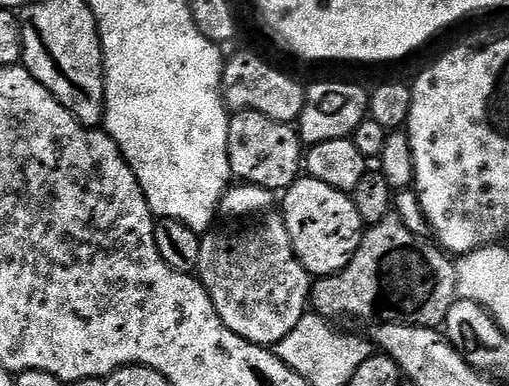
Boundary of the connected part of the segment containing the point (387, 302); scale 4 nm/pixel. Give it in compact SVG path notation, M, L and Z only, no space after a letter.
M387 216L365 231L352 260L339 274L319 277L311 285L309 305L313 313L327 320L355 318L369 324L408 324L409 326L441 327L456 301L454 262L433 241L417 238L397 216Z

